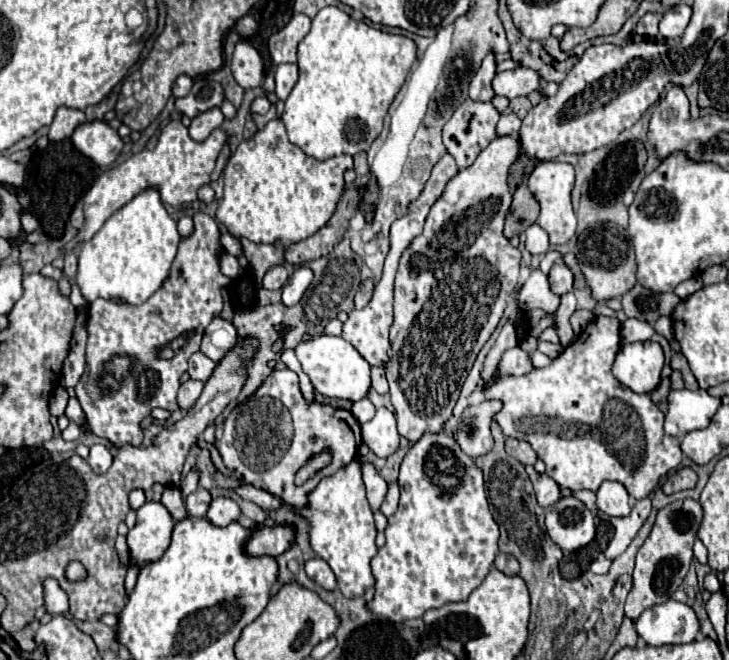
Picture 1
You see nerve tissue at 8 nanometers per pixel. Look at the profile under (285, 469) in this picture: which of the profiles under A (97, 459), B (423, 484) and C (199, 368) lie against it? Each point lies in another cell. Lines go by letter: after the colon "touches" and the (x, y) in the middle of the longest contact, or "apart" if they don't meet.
A: apart
B: apart
C: apart

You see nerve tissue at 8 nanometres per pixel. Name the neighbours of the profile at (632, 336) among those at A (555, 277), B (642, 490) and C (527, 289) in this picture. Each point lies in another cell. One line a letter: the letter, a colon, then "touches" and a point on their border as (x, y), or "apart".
A: apart
B: touches (620, 334)
C: apart

